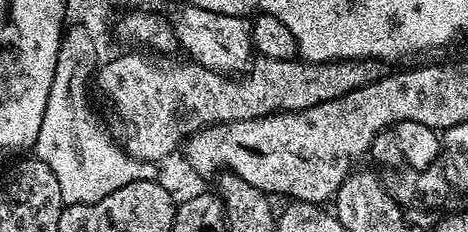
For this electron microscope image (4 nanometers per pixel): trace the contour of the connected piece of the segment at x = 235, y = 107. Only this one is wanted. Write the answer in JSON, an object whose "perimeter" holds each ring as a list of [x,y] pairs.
{"perimeter":[[[122,54],[119,58],[114,58],[111,62],[103,61],[97,67],[96,78],[98,76],[98,86],[106,93],[108,101],[114,105],[116,113],[122,117],[122,122],[126,125],[126,142],[124,149],[131,158],[138,158],[141,162],[161,163],[161,158],[166,158],[174,149],[181,147],[186,139],[191,138],[194,133],[202,129],[203,126],[215,126],[221,122],[243,122],[253,118],[263,118],[265,114],[275,112],[285,112],[288,110],[307,110],[316,104],[324,104],[324,100],[336,100],[336,96],[344,96],[344,92],[352,92],[364,84],[372,84],[377,78],[381,78],[384,73],[384,66],[377,58],[349,58],[347,62],[307,62],[305,60],[272,60],[271,58],[255,57],[251,61],[245,72],[237,76],[227,76],[218,73],[216,70],[209,70],[204,66],[199,66],[197,62],[184,60],[179,66],[161,66],[158,62],[153,62],[150,58],[145,58],[142,54]]]}

